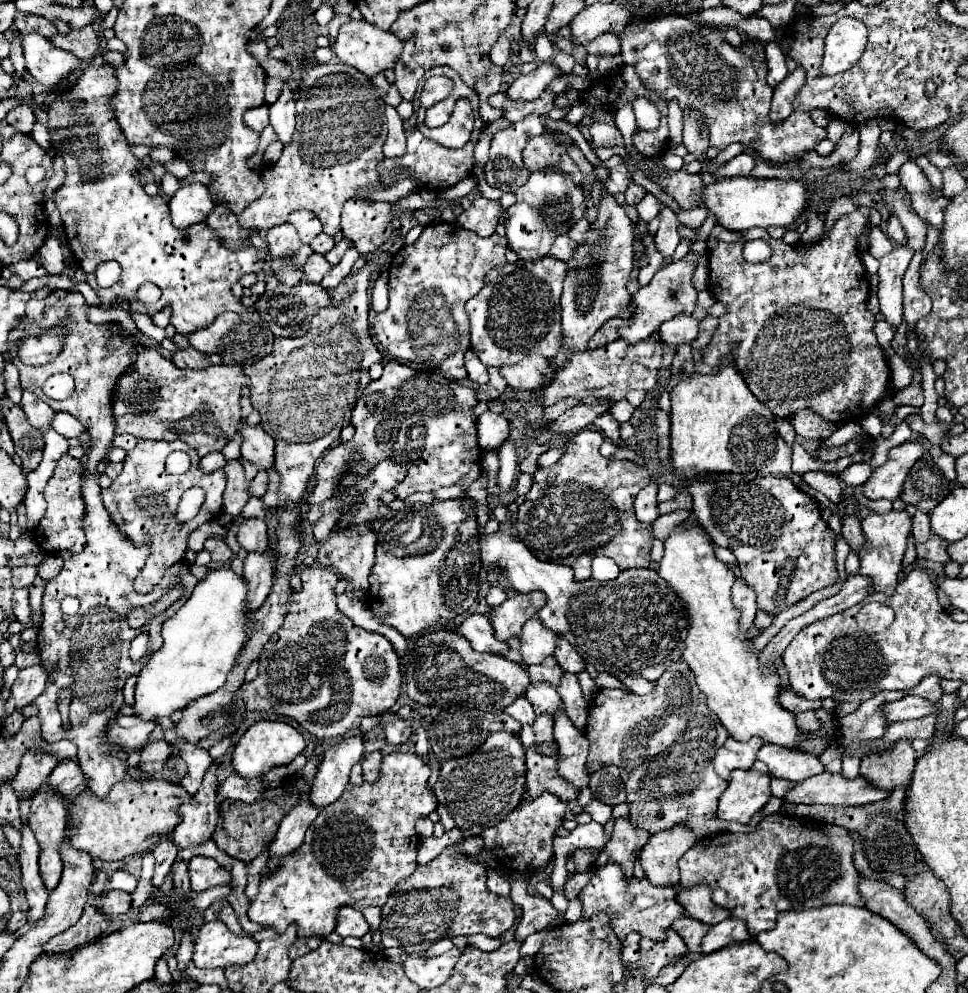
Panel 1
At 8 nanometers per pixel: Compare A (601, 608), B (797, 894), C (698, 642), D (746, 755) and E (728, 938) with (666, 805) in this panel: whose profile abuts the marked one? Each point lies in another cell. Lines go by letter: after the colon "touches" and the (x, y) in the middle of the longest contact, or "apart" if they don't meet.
A: touches (668, 667)
B: touches (731, 832)
C: touches (706, 697)
D: touches (713, 763)
E: apart

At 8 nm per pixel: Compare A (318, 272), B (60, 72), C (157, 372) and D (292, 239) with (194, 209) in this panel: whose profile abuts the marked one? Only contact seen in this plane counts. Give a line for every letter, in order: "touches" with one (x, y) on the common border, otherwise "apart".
A: apart
B: apart
C: apart
D: apart

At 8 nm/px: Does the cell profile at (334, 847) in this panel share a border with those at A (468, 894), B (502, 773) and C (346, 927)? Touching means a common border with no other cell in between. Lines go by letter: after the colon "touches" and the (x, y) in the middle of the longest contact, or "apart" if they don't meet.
A: touches (397, 883)
B: touches (434, 795)
C: touches (340, 910)

